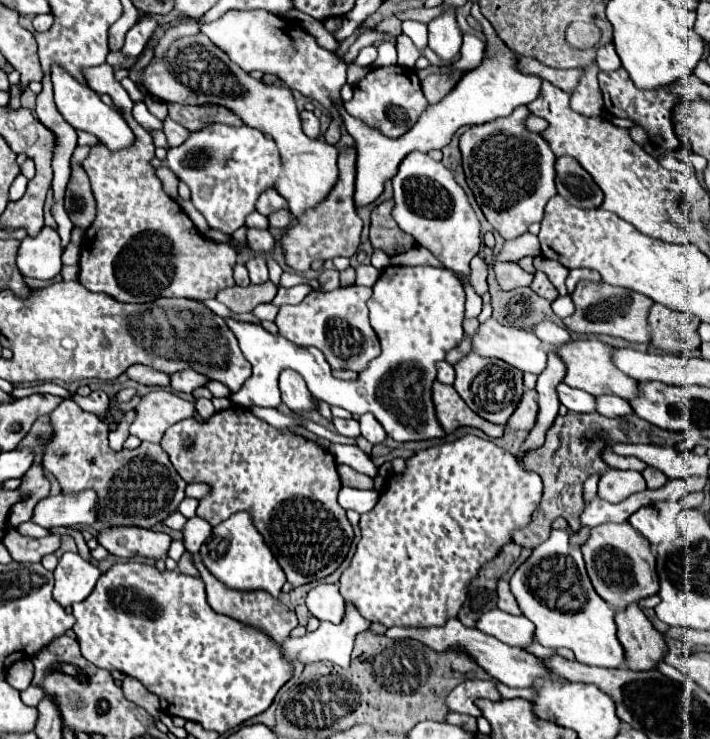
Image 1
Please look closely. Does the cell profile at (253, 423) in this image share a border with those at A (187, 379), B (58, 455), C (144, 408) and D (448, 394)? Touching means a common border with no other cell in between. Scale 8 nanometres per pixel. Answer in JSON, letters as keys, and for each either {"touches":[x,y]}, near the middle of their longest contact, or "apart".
{"A":"apart","B":{"touches":[172,464]},"C":{"touches":[174,424]},"D":"apart"}

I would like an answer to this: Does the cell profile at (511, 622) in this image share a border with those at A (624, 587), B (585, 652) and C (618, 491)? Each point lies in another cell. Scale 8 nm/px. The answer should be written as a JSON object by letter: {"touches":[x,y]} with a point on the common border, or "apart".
{"A":"apart","B":{"touches":[533,625]},"C":"apart"}

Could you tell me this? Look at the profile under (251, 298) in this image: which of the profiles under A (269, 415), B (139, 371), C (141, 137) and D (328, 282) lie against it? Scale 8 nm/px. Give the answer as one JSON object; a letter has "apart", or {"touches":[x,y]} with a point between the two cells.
{"A":"apart","B":"apart","C":{"touches":[224,288]},"D":"apart"}

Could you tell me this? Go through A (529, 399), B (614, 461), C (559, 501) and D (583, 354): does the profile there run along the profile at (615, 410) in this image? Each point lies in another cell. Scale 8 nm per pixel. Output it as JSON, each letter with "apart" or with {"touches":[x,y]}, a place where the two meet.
{"A":"apart","B":"apart","C":{"touches":[613,417]},"D":{"touches":[614,395]}}

